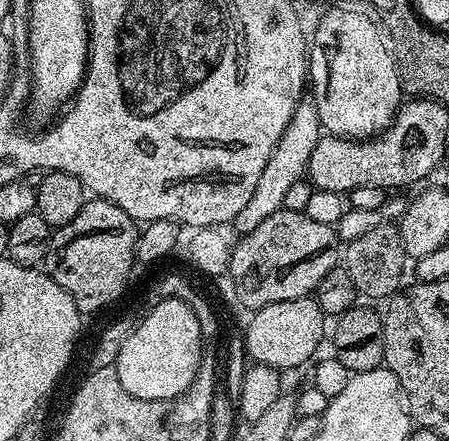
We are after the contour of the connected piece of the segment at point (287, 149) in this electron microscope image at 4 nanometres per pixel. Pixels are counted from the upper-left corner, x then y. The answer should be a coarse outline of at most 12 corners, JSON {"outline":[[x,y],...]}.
{"outline":[[315,103],[293,112],[233,223],[252,234],[306,175],[321,127]]}

